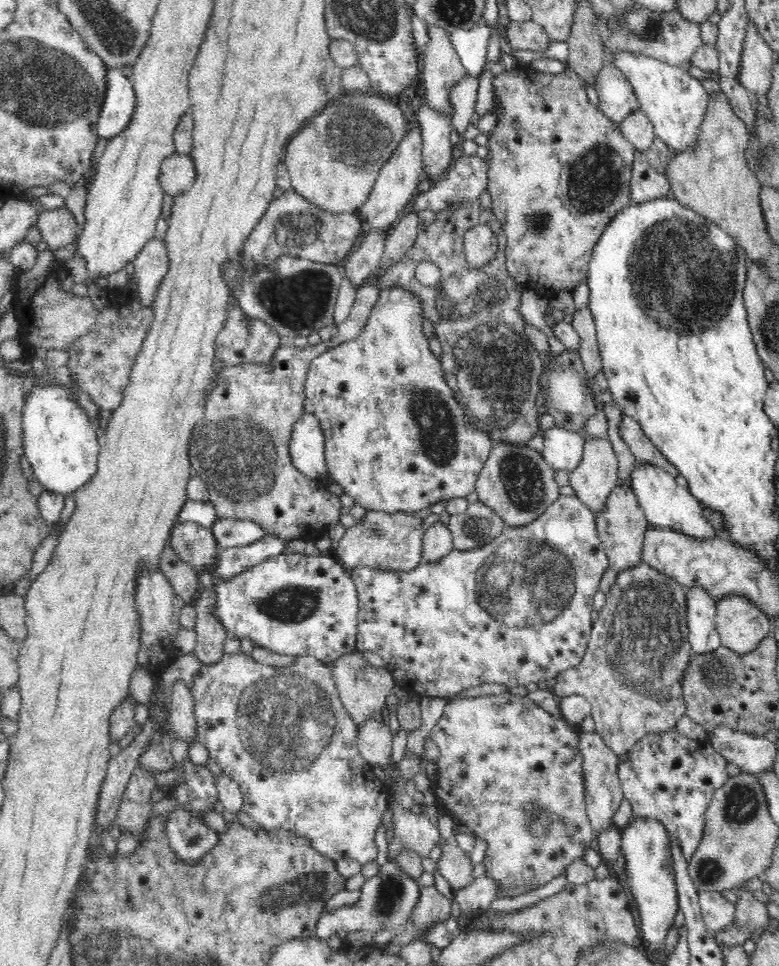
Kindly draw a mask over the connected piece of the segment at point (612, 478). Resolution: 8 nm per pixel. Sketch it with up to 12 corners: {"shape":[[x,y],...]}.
{"shape":[[583,434],[569,483],[595,511],[618,480],[607,438]]}

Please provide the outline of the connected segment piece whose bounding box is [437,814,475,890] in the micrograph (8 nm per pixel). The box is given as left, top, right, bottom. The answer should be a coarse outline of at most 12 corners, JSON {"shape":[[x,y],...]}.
{"shape":[[448,814],[439,818],[437,865],[454,890],[475,882],[472,856],[458,847]]}

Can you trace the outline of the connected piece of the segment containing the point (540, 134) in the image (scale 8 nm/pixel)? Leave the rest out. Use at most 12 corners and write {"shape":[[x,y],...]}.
{"shape":[[570,66],[494,77],[508,272],[572,291],[636,149]]}

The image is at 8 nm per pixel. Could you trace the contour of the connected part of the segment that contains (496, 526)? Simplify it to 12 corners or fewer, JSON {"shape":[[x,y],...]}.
{"shape":[[478,501],[450,516],[453,550],[490,544],[506,527]]}

